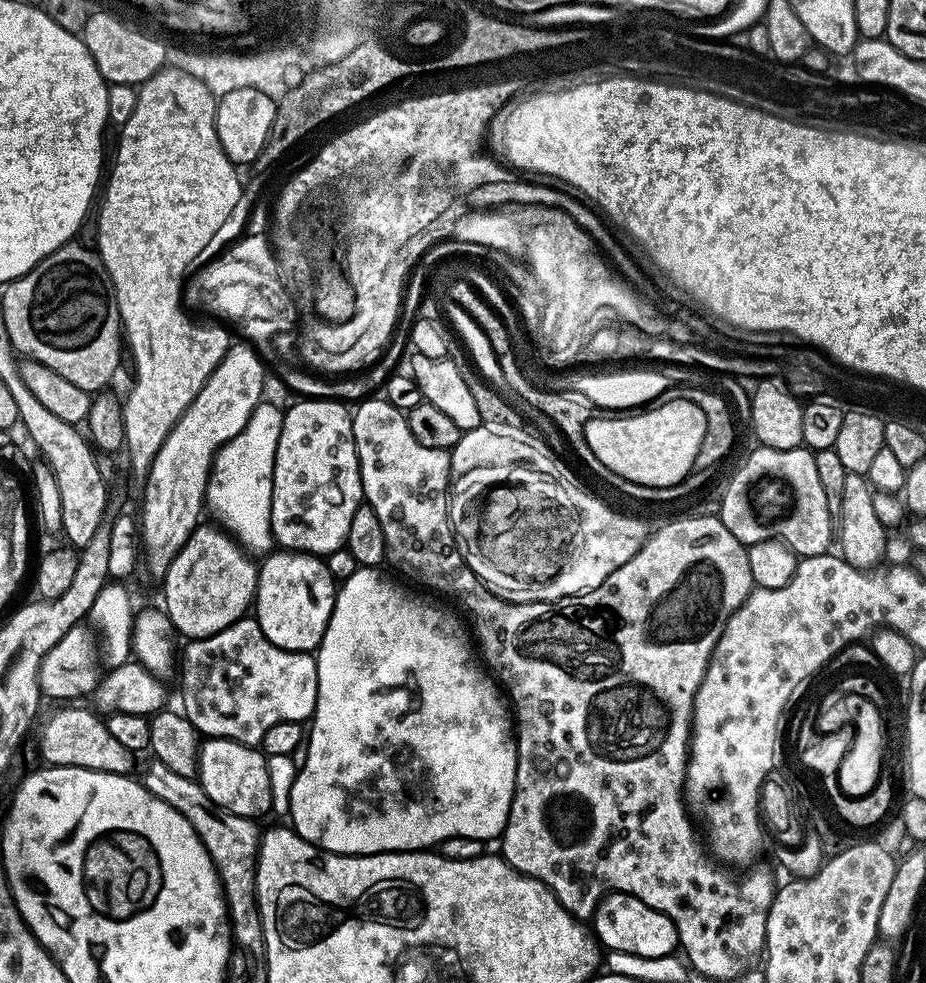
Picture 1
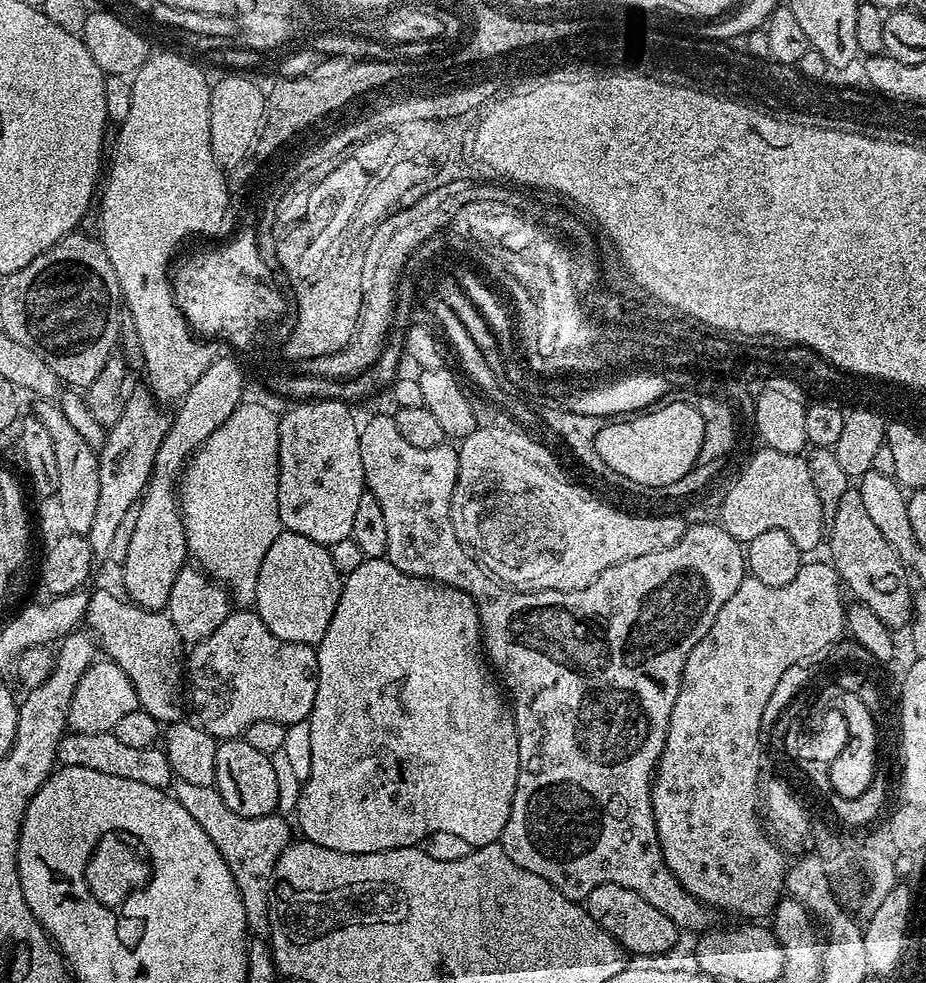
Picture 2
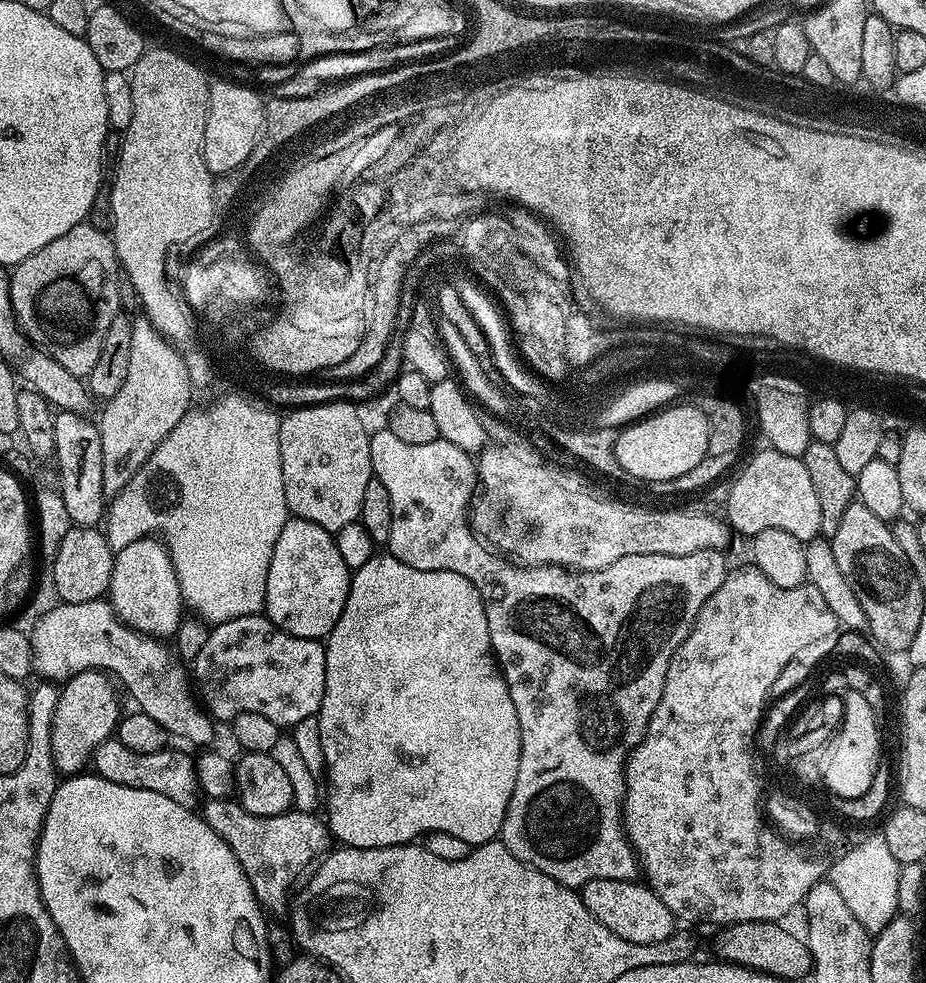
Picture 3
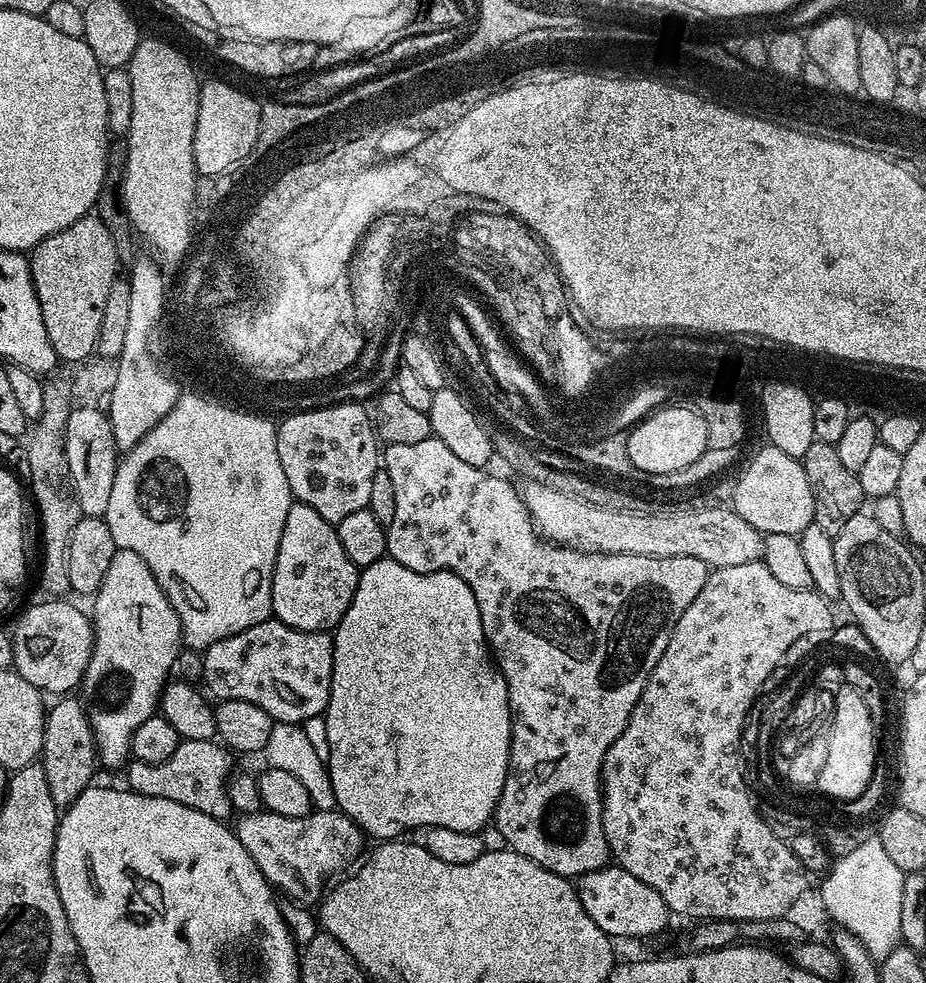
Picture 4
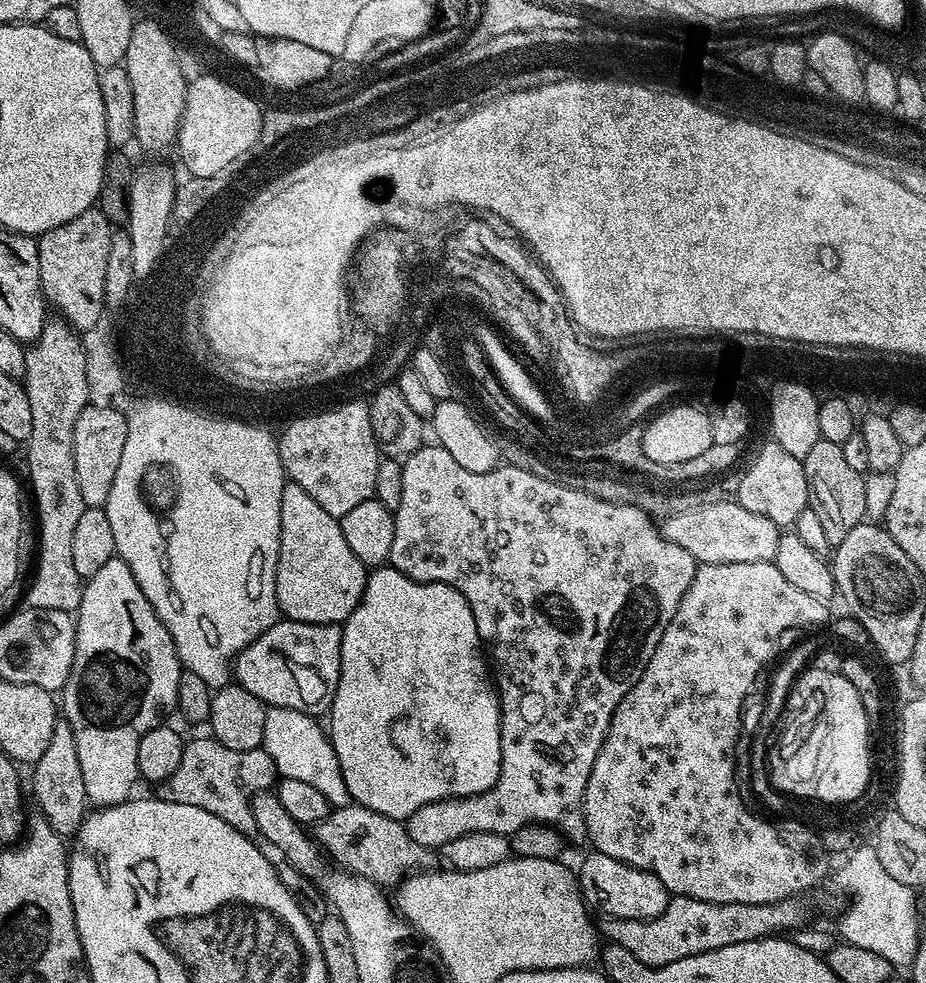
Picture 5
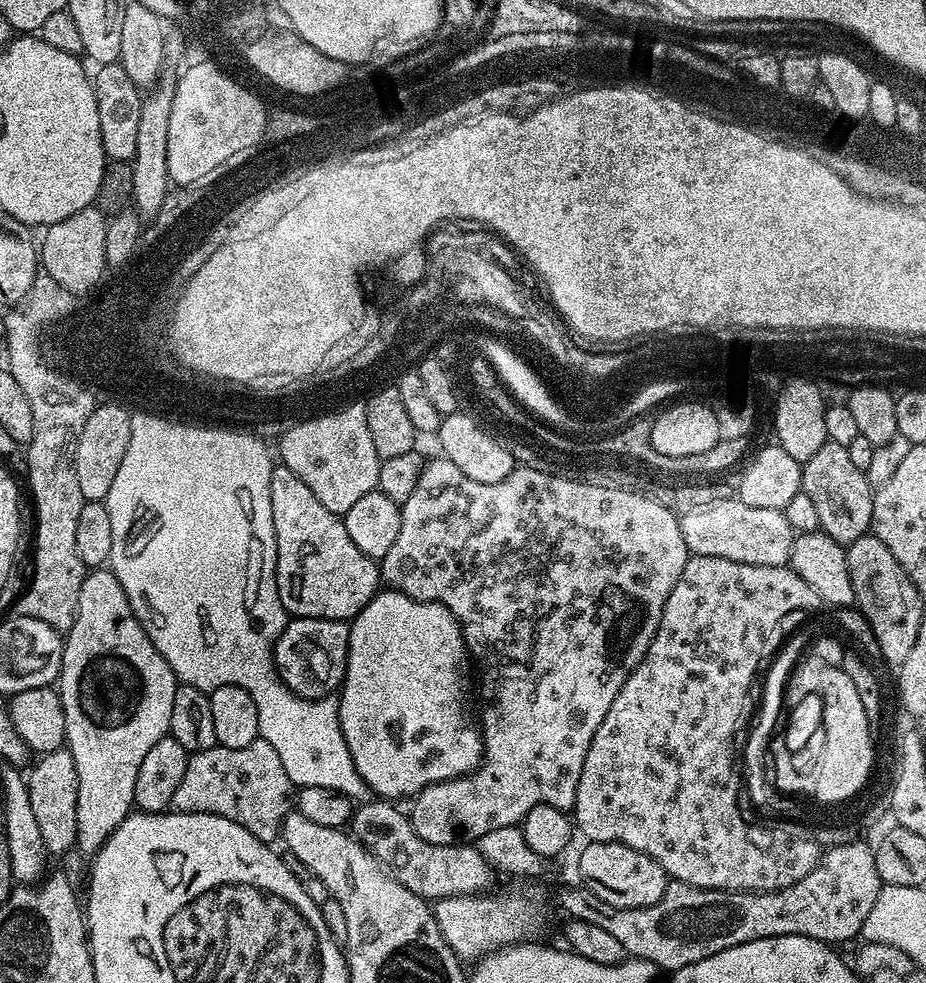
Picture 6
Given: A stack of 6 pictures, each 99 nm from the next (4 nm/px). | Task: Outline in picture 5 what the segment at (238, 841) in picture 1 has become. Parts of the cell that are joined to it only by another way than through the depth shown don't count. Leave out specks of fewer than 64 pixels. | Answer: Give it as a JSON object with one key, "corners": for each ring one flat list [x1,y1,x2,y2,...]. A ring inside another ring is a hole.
{"corners":[[355,802,344,808,332,808,327,818,315,825,314,839,335,867,355,876,365,876,381,886,399,885,405,878,435,869,438,864,437,853,426,846,418,846,401,821,386,818,386,814,374,814,374,810,366,810,366,806]]}

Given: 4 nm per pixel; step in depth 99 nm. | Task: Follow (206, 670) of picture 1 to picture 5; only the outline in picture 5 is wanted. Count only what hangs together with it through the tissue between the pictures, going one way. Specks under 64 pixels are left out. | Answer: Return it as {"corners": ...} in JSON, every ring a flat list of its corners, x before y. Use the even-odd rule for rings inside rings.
{"corners":[[277,619,234,661,234,680,268,708,289,708,307,716,323,717,338,690,342,662,342,627]]}

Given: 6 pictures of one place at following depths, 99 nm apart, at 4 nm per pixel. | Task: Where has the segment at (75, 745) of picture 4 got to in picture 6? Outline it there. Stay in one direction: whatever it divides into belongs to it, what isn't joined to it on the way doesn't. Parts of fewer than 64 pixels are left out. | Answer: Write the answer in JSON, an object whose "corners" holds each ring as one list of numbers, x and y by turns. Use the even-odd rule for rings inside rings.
{"corners":[[67,746,43,753,36,765,31,765,32,773,27,773,30,790,30,807,34,809,34,819,42,833,42,842,49,857,64,856,76,848,78,838,78,770,74,770,74,758]]}

